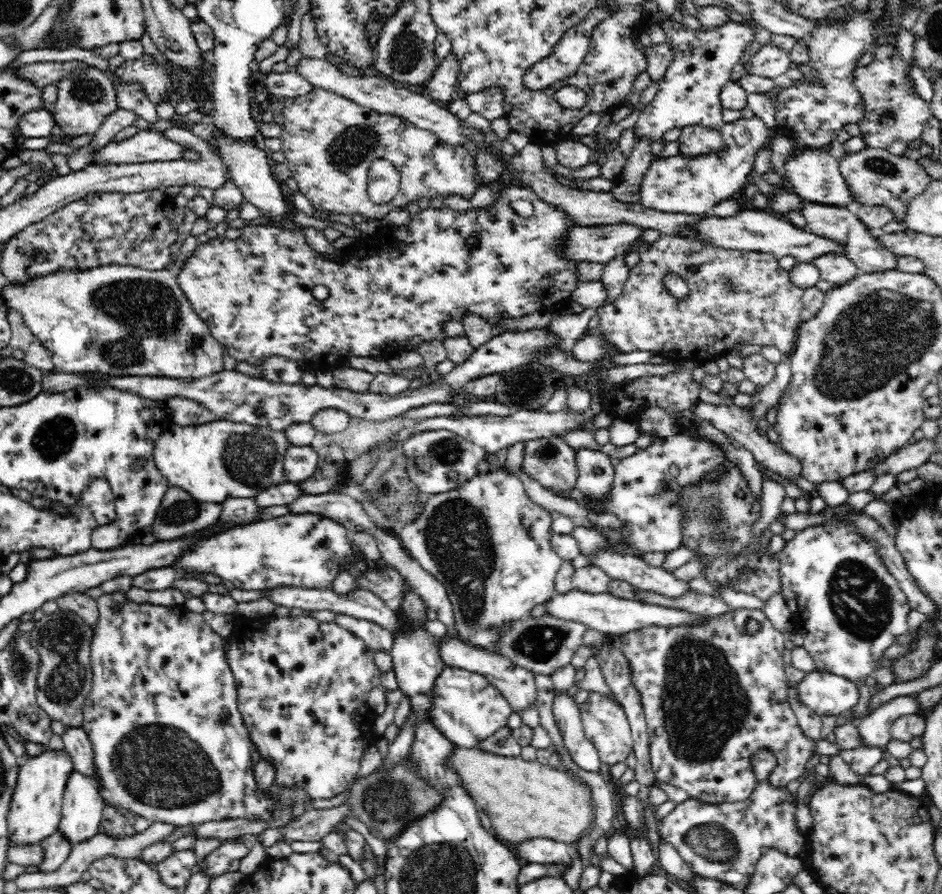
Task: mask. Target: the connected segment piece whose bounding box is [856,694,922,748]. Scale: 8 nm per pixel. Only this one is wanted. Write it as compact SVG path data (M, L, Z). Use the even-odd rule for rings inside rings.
M910 694L907 696L896 696L892 698L889 702L882 704L882 706L876 708L869 715L866 715L862 720L856 723L861 739L863 740L864 745L868 746L880 746L885 747L893 738L891 737L891 730L889 729L892 726L892 723L898 720L901 716L904 715L920 715L922 712L922 705L918 703L918 698L916 695Z

